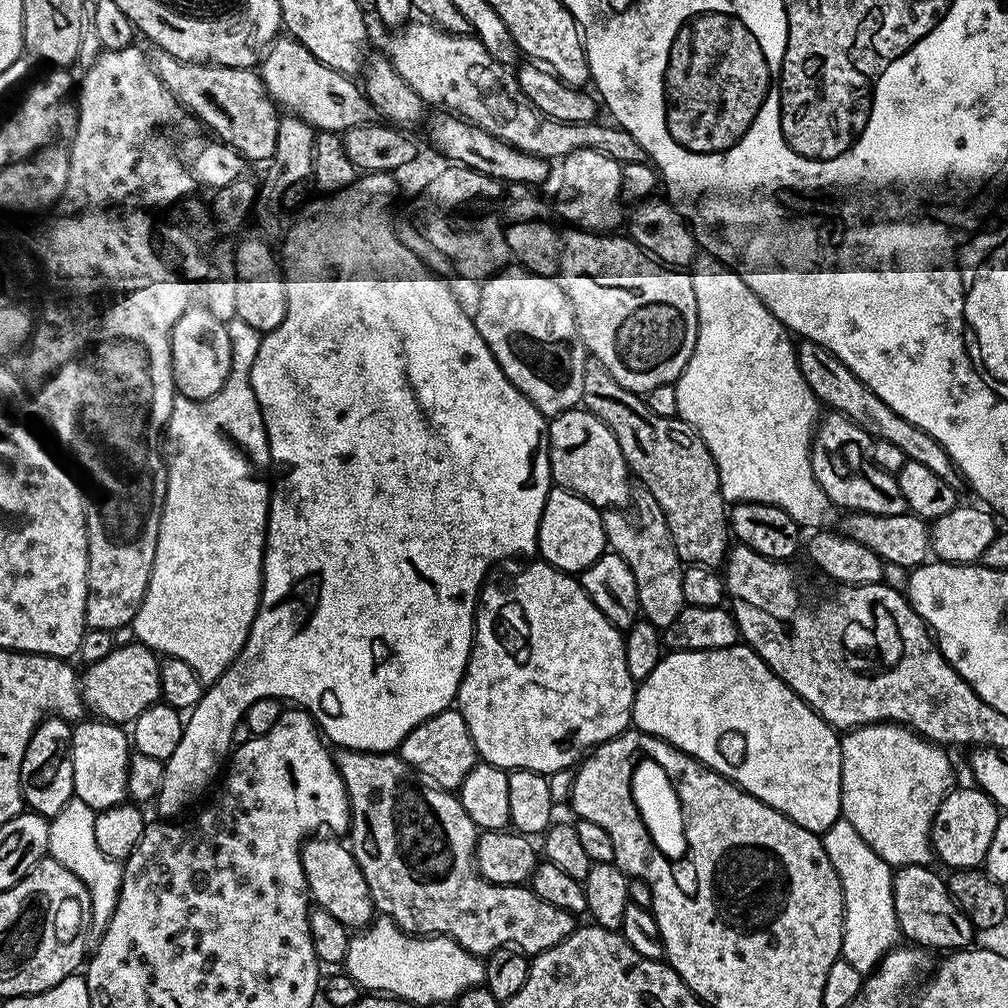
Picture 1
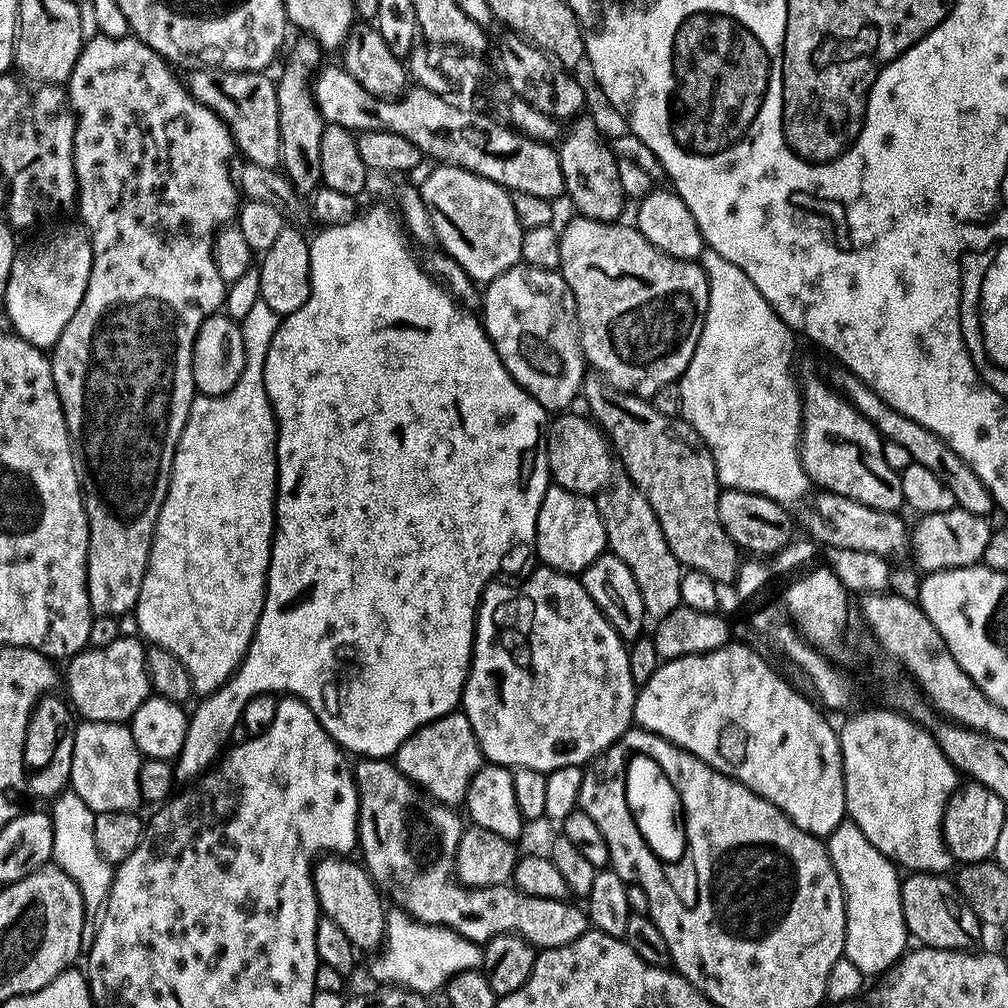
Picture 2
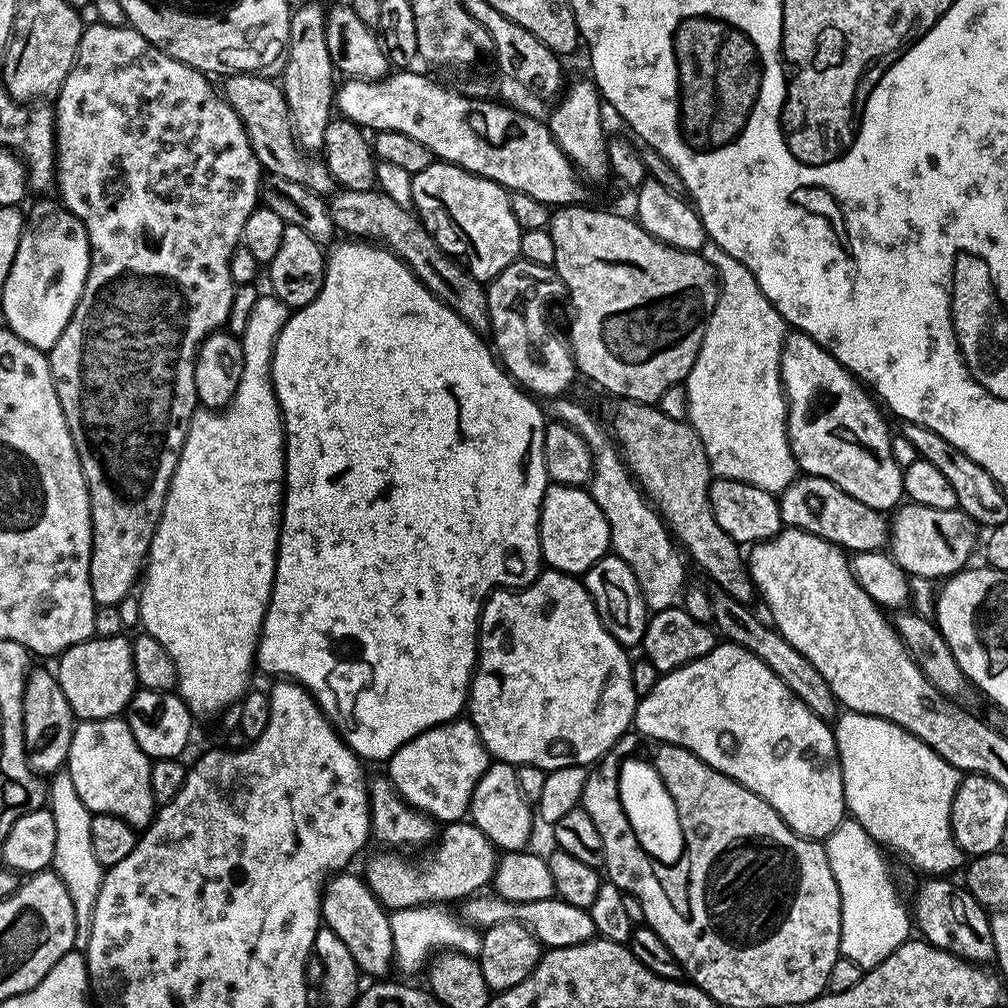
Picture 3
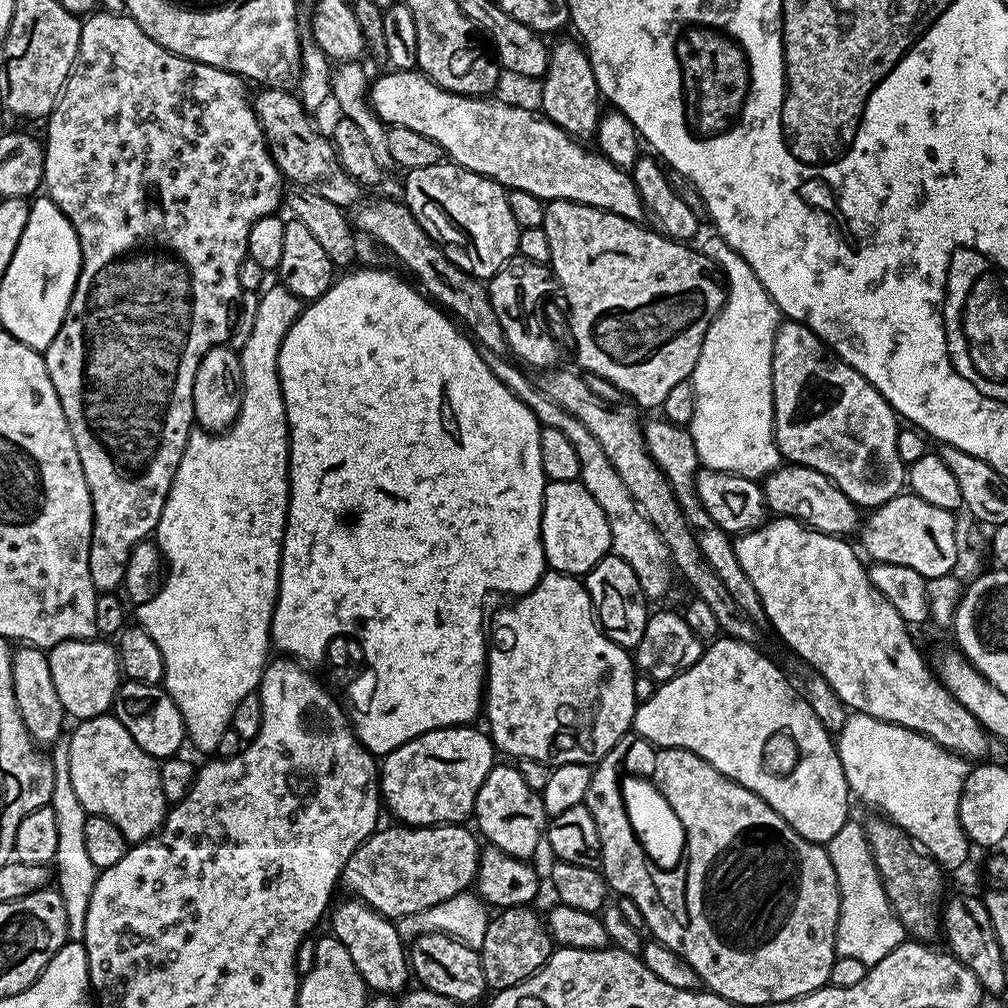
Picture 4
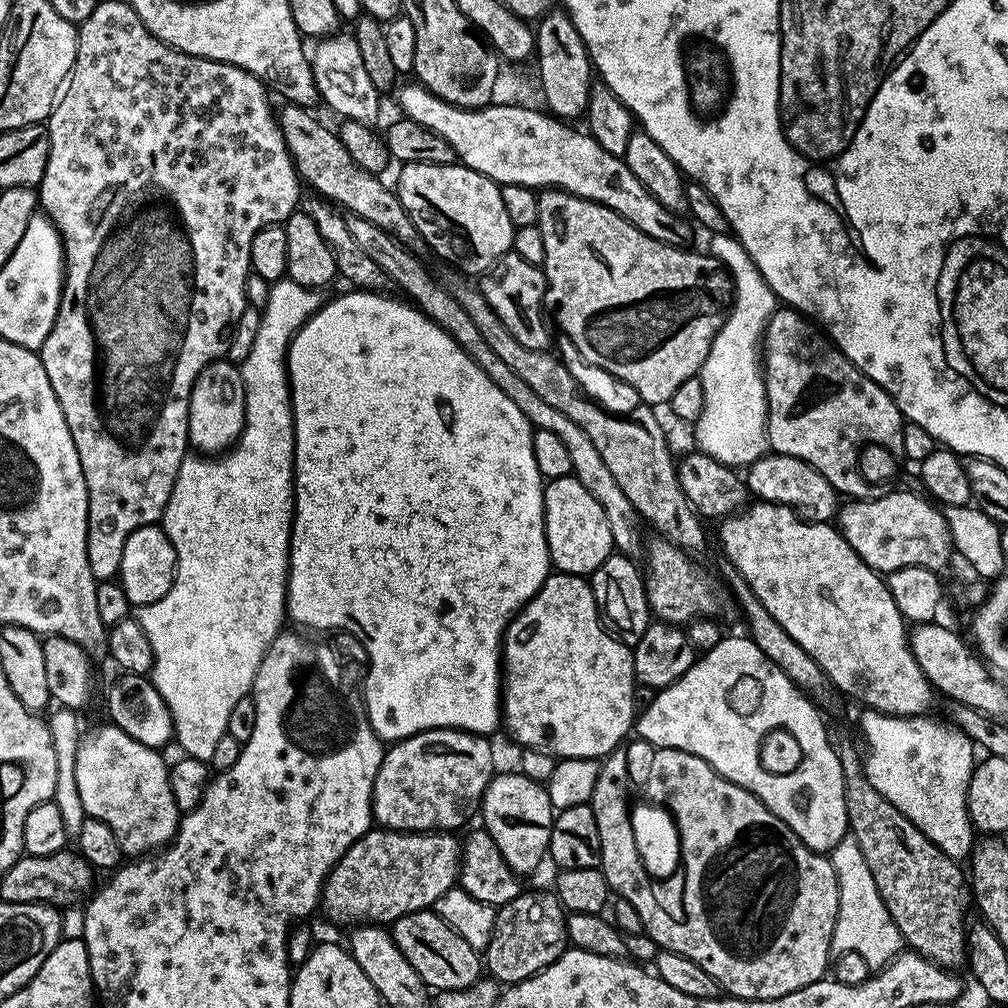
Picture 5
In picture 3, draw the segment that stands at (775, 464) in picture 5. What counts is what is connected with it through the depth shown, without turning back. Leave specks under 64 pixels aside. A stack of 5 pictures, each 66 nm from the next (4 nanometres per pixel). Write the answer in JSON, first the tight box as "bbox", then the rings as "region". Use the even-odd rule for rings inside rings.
{"bbox":[778,475,889,554],"region":[[[797,475],[791,486],[779,493],[778,499],[780,513],[787,527],[801,528],[803,532],[818,534],[818,538],[826,538],[826,542],[836,544],[849,554],[878,552],[889,543],[889,517],[858,502],[858,498],[850,498],[846,490],[834,486],[834,482],[826,478]]]}

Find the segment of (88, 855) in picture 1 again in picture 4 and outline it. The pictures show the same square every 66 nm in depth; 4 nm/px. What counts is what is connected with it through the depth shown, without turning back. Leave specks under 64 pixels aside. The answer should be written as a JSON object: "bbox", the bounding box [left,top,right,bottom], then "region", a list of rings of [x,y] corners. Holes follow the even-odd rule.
{"bbox":[50,743,98,942],"region":[[[57,743],[51,749],[50,759],[54,770],[54,790],[50,807],[54,810],[54,819],[58,821],[58,850],[54,861],[54,884],[66,906],[69,941],[80,942],[86,934],[86,910],[90,910],[90,894],[94,894],[98,875],[94,862],[90,862],[89,856],[86,855],[84,830],[86,830],[86,818],[89,813],[85,812],[82,802],[78,802],[78,794],[74,794],[74,785],[70,783],[70,754],[67,743]]]}

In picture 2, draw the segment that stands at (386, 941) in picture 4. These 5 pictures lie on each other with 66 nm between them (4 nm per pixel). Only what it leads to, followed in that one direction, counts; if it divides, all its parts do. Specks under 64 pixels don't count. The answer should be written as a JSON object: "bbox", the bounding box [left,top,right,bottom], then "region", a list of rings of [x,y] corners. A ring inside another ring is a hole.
{"bbox":[312,854,386,954],"region":[[[328,854],[312,865],[312,881],[316,901],[320,904],[323,919],[334,922],[350,938],[352,945],[361,953],[372,954],[384,943],[386,930],[386,900],[372,881],[363,863],[340,854]],[[384,900],[385,904],[384,904]]]}

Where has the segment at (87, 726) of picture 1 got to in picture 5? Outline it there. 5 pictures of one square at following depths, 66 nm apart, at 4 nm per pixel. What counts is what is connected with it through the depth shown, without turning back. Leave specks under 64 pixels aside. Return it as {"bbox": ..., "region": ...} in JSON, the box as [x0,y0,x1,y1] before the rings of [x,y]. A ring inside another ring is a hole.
{"bbox":[78,722,182,858],"region":[[[111,722],[87,733],[78,746],[78,798],[82,798],[84,814],[106,822],[128,858],[144,858],[171,844],[180,825],[182,814],[170,794],[169,765],[160,755]]]}

